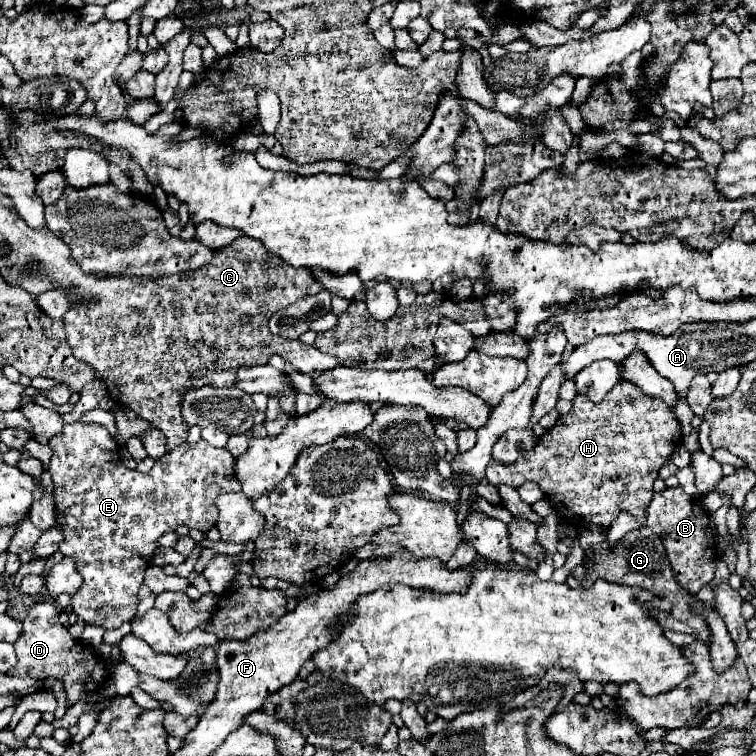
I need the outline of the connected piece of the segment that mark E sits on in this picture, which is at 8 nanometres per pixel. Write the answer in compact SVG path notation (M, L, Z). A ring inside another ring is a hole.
M68 423L64 431L50 439L52 459L48 471L56 485L56 511L64 517L64 541L60 553L64 557L72 557L76 561L76 569L84 577L80 591L72 597L74 613L92 625L102 625L106 629L114 629L124 621L132 621L136 605L138 605L138 589L144 581L144 571L154 561L154 551L158 549L158 539L164 533L176 531L178 525L188 525L190 529L208 531L212 527L212 517L218 517L218 507L214 499L222 493L240 491L238 479L234 477L234 457L228 449L216 449L206 441L196 441L194 445L178 445L174 451L160 457L150 473L138 473L124 467L118 445L114 437L96 423ZM100 609L110 609L110 615L98 615Z

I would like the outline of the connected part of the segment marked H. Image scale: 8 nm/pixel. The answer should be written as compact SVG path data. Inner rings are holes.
M620 381L600 403L590 403L576 395L570 413L558 417L556 425L538 437L534 449L520 455L512 465L500 467L496 461L488 463L486 479L492 485L520 487L524 481L534 481L544 491L546 499L556 507L556 511L572 525L600 525L604 529L618 517L620 511L632 517L644 517L646 505L652 501L652 485L658 477L660 467L670 459L674 449L682 443L682 433L674 409L662 399L644 395L634 383Z

